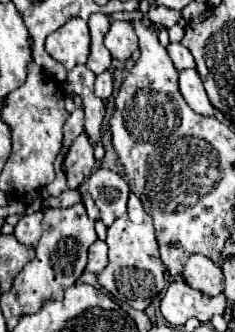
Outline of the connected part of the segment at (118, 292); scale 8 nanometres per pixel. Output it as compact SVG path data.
M130 194L128 212L108 228L108 266L98 274L98 284L116 300L128 302L134 310L146 310L164 288L164 266L158 254L158 242L152 218L144 212L142 202Z

